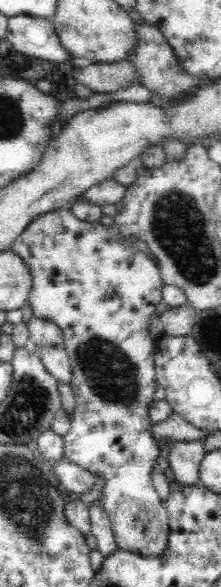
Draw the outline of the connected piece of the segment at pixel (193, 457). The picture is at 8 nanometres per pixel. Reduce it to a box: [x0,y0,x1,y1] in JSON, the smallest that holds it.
[167,440,205,486]

